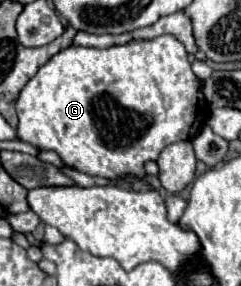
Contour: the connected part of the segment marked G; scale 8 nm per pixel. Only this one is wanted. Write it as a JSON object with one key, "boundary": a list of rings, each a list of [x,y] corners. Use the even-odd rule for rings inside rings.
{"boundary":[[[165,34],[165,36],[159,36],[159,38],[149,40],[149,42],[135,40],[135,42],[129,42],[125,46],[111,46],[105,50],[103,48],[83,48],[83,46],[69,46],[69,48],[61,50],[47,64],[43,64],[39,68],[39,72],[21,90],[21,94],[17,98],[17,116],[19,116],[17,132],[19,132],[19,140],[29,142],[29,144],[37,146],[39,150],[55,150],[63,158],[65,164],[75,166],[79,172],[85,172],[91,176],[103,176],[103,178],[123,178],[125,174],[133,174],[137,178],[143,178],[143,174],[145,174],[143,164],[147,160],[157,160],[159,152],[167,144],[193,138],[201,130],[201,126],[205,124],[207,114],[209,114],[209,106],[207,106],[205,96],[201,92],[201,82],[191,70],[191,64],[187,60],[187,52],[185,52],[183,44],[175,36]]]}

